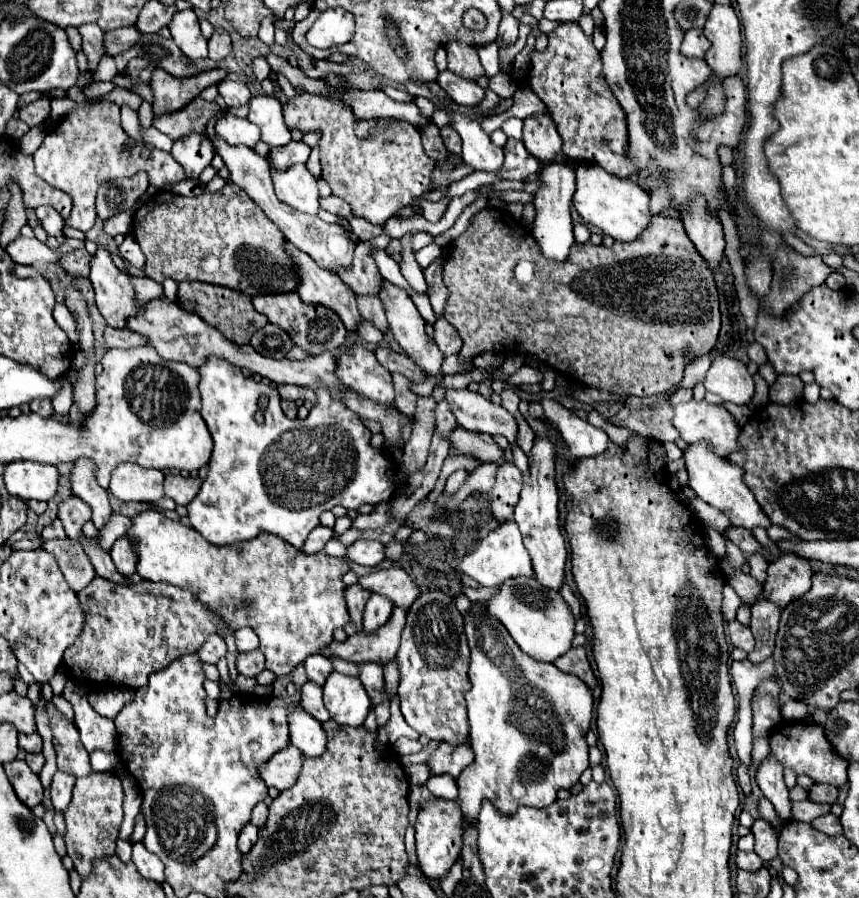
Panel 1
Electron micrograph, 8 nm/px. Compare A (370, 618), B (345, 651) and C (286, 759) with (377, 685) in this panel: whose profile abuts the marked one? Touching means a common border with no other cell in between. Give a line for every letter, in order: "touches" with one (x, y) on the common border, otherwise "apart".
A: apart
B: touches (369, 661)
C: apart

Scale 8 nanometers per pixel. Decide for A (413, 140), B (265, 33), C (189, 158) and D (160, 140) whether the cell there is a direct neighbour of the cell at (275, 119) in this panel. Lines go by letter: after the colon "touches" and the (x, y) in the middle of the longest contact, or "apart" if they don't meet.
A: touches (284, 120)
B: apart
C: apart
D: apart

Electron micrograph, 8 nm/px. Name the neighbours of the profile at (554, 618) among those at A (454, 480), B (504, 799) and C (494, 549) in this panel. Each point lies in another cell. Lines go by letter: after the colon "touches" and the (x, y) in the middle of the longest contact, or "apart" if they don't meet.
A: apart
B: touches (513, 638)
C: touches (516, 577)

